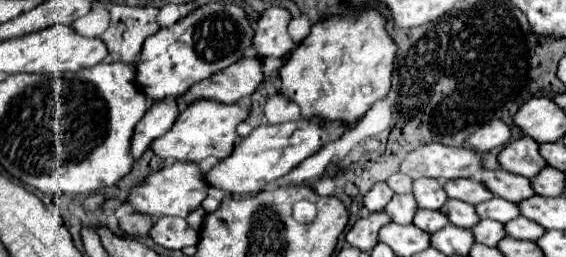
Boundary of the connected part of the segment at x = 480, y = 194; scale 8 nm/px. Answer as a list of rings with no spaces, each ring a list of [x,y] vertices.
[[[452,179],[452,181],[444,183],[444,189],[450,199],[462,199],[472,205],[484,203],[494,197],[488,191],[488,187],[484,187],[484,183],[478,179]]]

